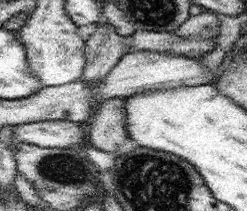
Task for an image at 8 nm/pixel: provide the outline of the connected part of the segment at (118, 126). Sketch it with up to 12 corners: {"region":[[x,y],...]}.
{"region":[[124,98],[103,101],[86,142],[103,152],[129,146]]}

